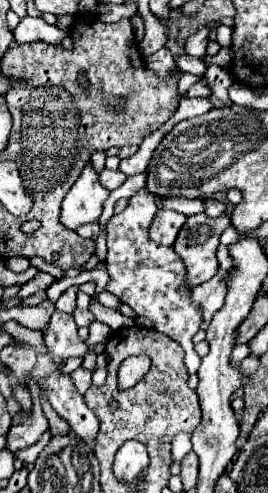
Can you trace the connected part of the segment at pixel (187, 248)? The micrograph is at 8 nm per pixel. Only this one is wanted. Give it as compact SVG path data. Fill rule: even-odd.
M195 214L189 216L185 226L181 228L177 240L175 240L175 252L183 258L187 272L189 272L189 286L197 286L207 282L209 278L215 276L215 272L219 270L219 262L217 262L217 246L219 246L219 236L223 234L223 230L229 226L229 216L219 216L219 218L209 218L207 214Z

